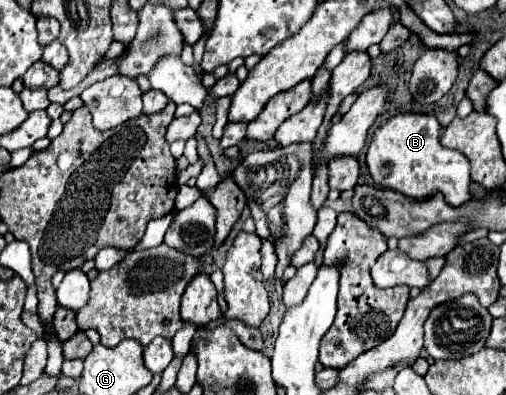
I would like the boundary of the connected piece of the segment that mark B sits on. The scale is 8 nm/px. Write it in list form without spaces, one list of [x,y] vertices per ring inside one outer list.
[[[402,113],[386,121],[376,129],[366,153],[368,171],[374,183],[402,193],[410,201],[424,201],[436,193],[442,193],[446,203],[452,207],[470,201],[470,163],[462,153],[442,147],[440,135],[442,127],[434,115]]]

